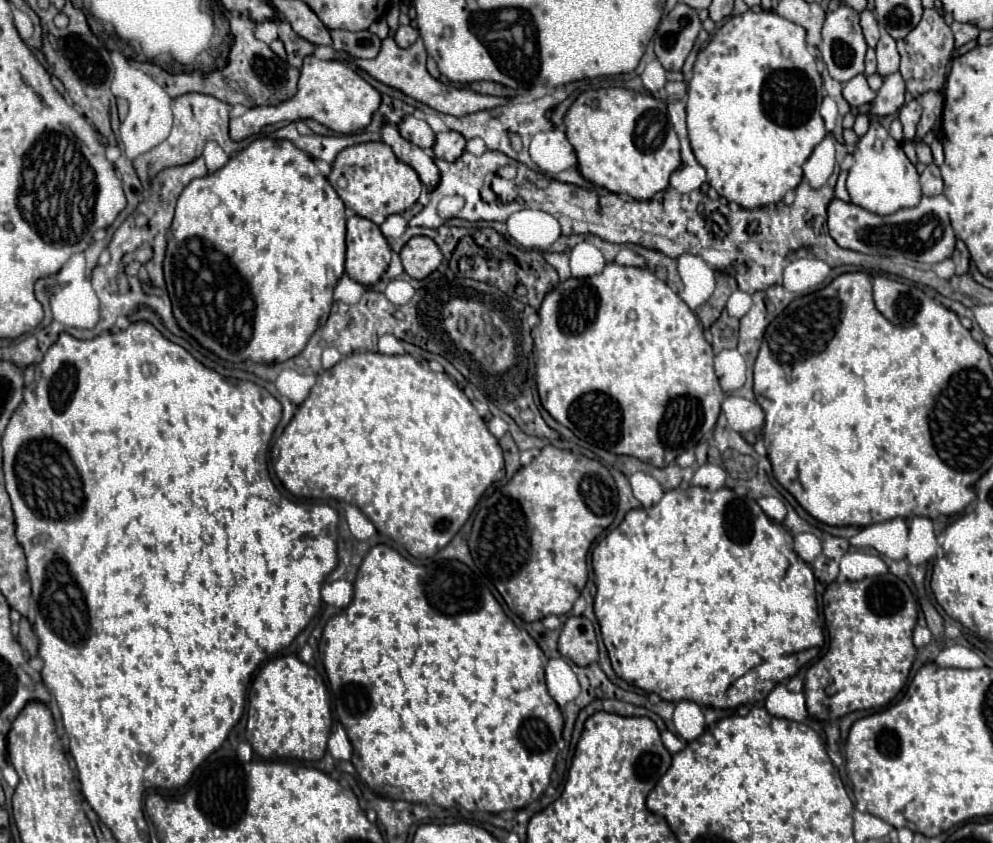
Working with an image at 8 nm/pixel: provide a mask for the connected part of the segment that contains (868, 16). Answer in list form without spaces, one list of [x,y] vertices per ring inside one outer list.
[[[870,10],[860,12],[860,26],[862,26],[862,32],[864,32],[866,44],[870,48],[876,48],[876,42],[880,38],[880,30],[878,30],[878,22],[876,22],[876,18],[874,18],[874,14]]]

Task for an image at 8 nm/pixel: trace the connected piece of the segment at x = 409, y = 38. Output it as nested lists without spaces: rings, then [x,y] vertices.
[[[398,26],[396,36],[394,36],[394,40],[396,40],[396,44],[398,44],[400,48],[412,46],[416,38],[418,38],[418,32],[416,32],[416,28],[412,28],[412,26]]]

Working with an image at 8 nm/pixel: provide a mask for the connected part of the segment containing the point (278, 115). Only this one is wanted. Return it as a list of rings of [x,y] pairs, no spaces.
[[[306,56],[304,66],[300,70],[296,96],[288,102],[274,106],[246,108],[244,105],[234,105],[230,113],[229,134],[232,140],[240,142],[248,136],[270,134],[278,128],[284,128],[296,120],[306,118],[312,118],[338,134],[352,134],[364,130],[370,124],[372,114],[378,110],[380,102],[380,92],[374,86],[370,86],[356,70],[348,68],[344,62],[326,62],[318,60],[316,56]]]

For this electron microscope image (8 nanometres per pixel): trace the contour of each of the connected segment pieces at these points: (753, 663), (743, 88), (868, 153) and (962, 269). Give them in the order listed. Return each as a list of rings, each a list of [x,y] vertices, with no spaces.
[[[700,486],[668,490],[658,504],[650,508],[630,510],[618,528],[614,528],[597,542],[592,550],[591,560],[597,587],[594,596],[594,612],[614,672],[635,687],[658,694],[662,700],[668,700],[674,704],[680,700],[692,700],[700,706],[722,708],[722,710],[736,708],[740,704],[756,704],[764,700],[778,682],[792,678],[806,664],[806,658],[810,658],[808,652],[812,648],[824,646],[824,620],[820,618],[816,602],[816,579],[810,566],[800,560],[798,554],[794,554],[792,534],[784,526],[770,522],[770,518],[762,514],[762,508],[756,504],[756,500],[748,496],[736,496],[736,492],[730,488],[720,488],[716,492],[710,492]]]
[[[744,12],[740,16],[730,18],[708,42],[708,46],[704,50],[700,50],[694,70],[692,70],[692,80],[688,86],[688,100],[686,100],[686,126],[688,126],[688,138],[690,138],[690,146],[692,152],[698,160],[698,164],[706,170],[706,180],[708,184],[728,202],[736,202],[742,208],[758,208],[758,206],[768,206],[768,204],[778,204],[784,200],[788,190],[794,190],[800,180],[802,180],[802,164],[808,160],[808,156],[812,154],[814,146],[818,142],[822,142],[822,138],[826,136],[826,128],[824,128],[824,120],[820,116],[820,102],[824,98],[824,90],[822,90],[822,78],[816,70],[816,60],[808,48],[806,42],[806,30],[802,30],[802,26],[778,16],[776,12]]]
[[[878,120],[870,122],[868,132],[856,144],[852,158],[854,164],[848,170],[848,178],[846,178],[846,190],[850,194],[852,204],[868,212],[886,216],[898,212],[900,208],[916,206],[920,202],[922,192],[914,164],[906,158],[900,142],[896,142]]]
[[[958,242],[956,250],[954,250],[954,256],[952,260],[956,262],[956,274],[966,274],[968,272],[968,262],[970,262],[970,254],[968,254],[968,248]]]

